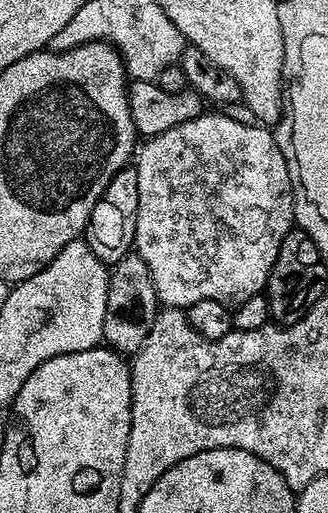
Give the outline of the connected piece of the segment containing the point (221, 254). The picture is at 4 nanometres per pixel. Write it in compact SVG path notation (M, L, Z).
M203 114L192 118L192 122L184 122L180 126L172 126L172 130L164 130L164 134L149 137L146 144L137 149L136 167L138 170L138 193L140 206L136 206L136 234L134 248L144 262L148 262L148 274L152 274L152 286L156 290L159 301L167 308L189 308L192 302L200 302L204 298L219 300L221 304L230 306L239 300L247 300L259 295L265 289L272 266L280 254L280 242L295 227L294 218L294 181L292 164L282 153L280 145L274 141L269 127L257 123L245 124L242 120L233 120L230 116L210 116Z

